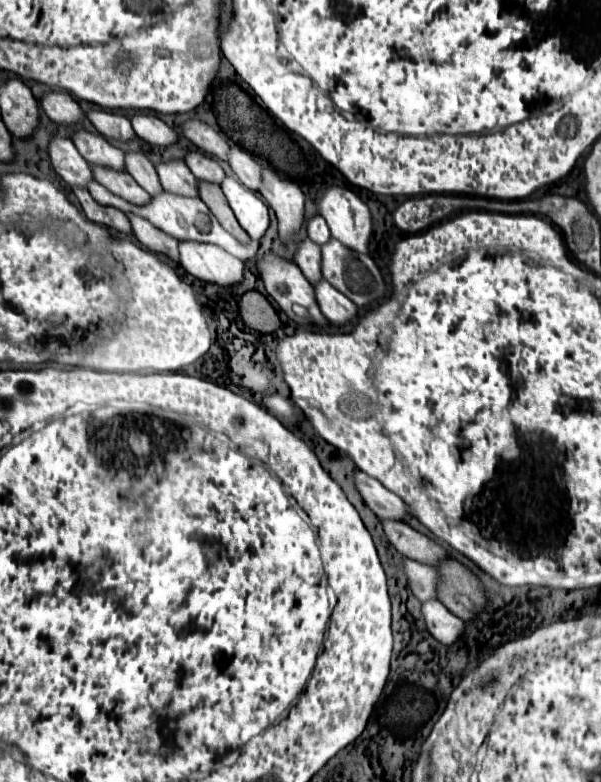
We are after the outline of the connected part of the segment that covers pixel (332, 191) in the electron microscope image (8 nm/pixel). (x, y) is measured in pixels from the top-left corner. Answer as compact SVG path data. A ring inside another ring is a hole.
M331 186L319 200L319 214L327 220L333 238L351 246L351 250L369 254L367 246L373 222L367 204L359 196L349 188Z

